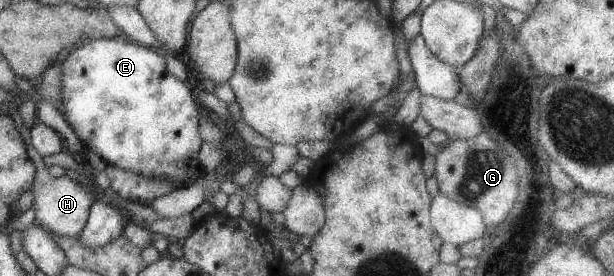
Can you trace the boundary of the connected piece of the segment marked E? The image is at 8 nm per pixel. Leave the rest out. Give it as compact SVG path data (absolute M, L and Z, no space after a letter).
M124 37L100 38L70 49L61 62L61 100L66 120L84 148L100 154L106 165L114 165L145 177L189 185L206 171L198 158L203 143L197 127L198 108L184 84L166 71L164 53Z

